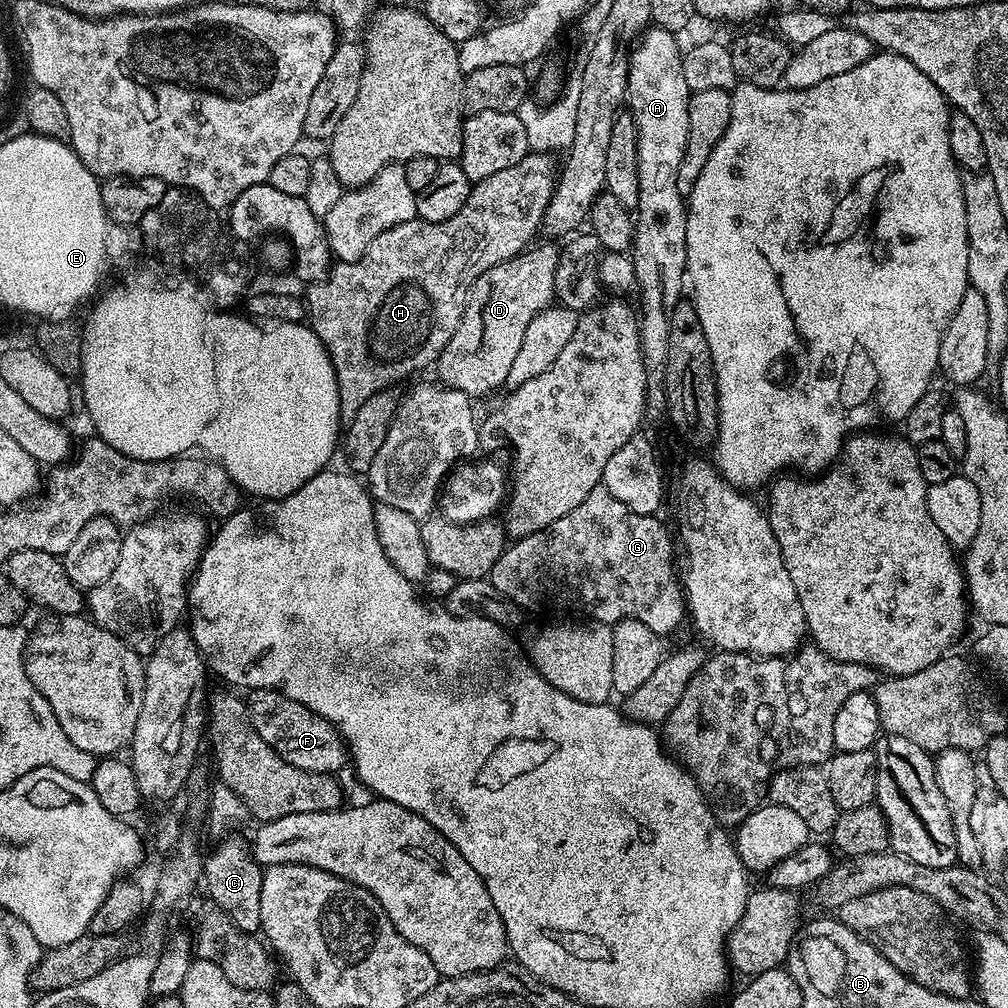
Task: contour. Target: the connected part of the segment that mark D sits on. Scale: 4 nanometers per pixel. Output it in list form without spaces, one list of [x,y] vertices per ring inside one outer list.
[[[548,240],[544,244],[537,243],[514,259],[491,267],[475,280],[462,321],[436,363],[437,379],[441,383],[473,398],[507,383],[527,327],[542,309],[551,307],[555,301],[554,275],[560,255],[559,247],[550,243]]]

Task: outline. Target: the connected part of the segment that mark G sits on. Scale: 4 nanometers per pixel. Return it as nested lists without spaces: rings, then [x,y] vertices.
[[[602,486],[595,488],[590,490],[590,494],[586,494],[586,498],[582,498],[581,504],[574,506],[574,510],[570,510],[570,514],[562,514],[562,518],[558,518],[558,522],[554,522],[541,532],[513,539],[505,547],[504,553],[498,558],[498,562],[494,562],[490,573],[490,581],[503,596],[528,612],[529,610],[532,612],[568,612],[571,608],[581,608],[588,615],[585,617],[591,618],[595,623],[614,625],[620,620],[637,620],[638,622],[646,622],[646,626],[650,626],[650,630],[655,632],[657,636],[667,637],[667,632],[674,631],[683,622],[684,616],[686,620],[686,595],[681,581],[678,579],[678,572],[672,569],[672,536],[668,533],[667,526],[660,519],[659,515],[634,514],[634,510],[630,510],[630,506],[618,502],[618,498],[614,498],[614,494],[610,494],[610,490],[606,490]]]

